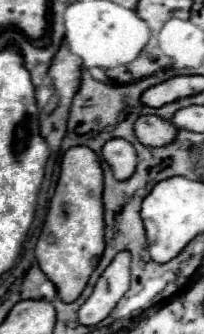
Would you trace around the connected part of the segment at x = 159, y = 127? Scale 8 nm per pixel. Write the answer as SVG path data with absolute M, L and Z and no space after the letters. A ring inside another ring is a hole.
M140 116L134 124L134 132L144 146L158 148L174 142L174 134L178 134L178 128L160 116Z

